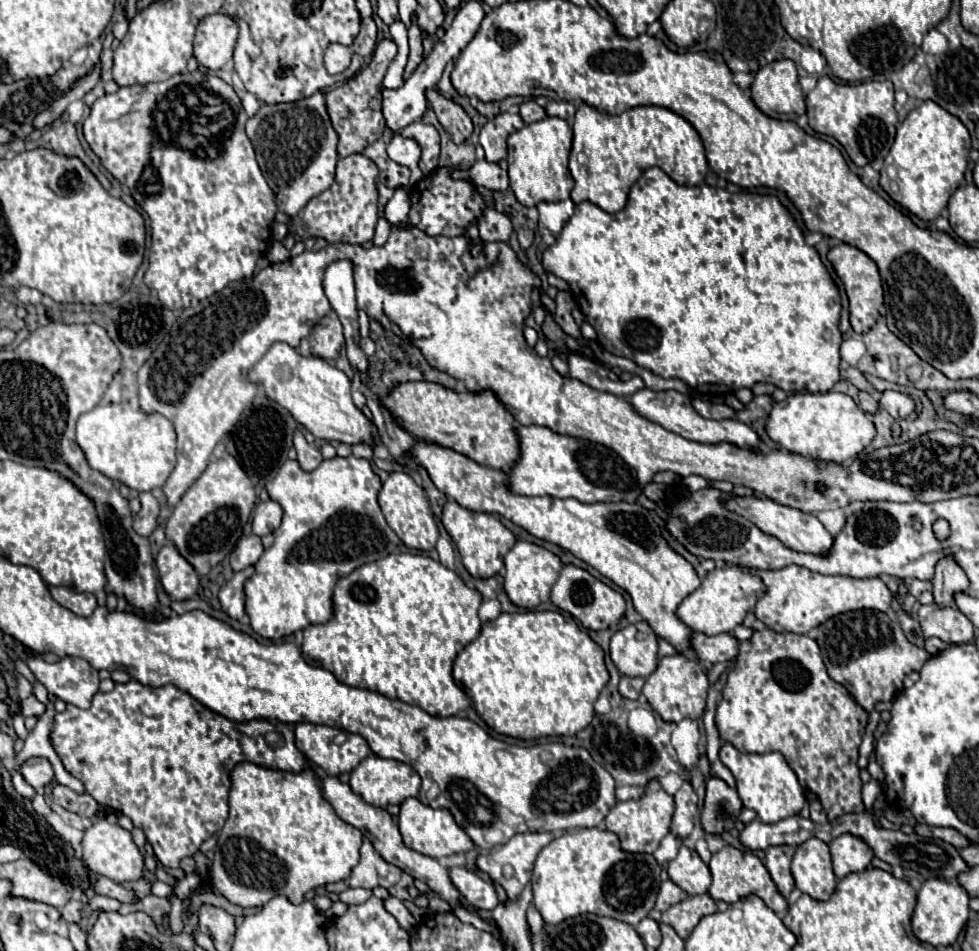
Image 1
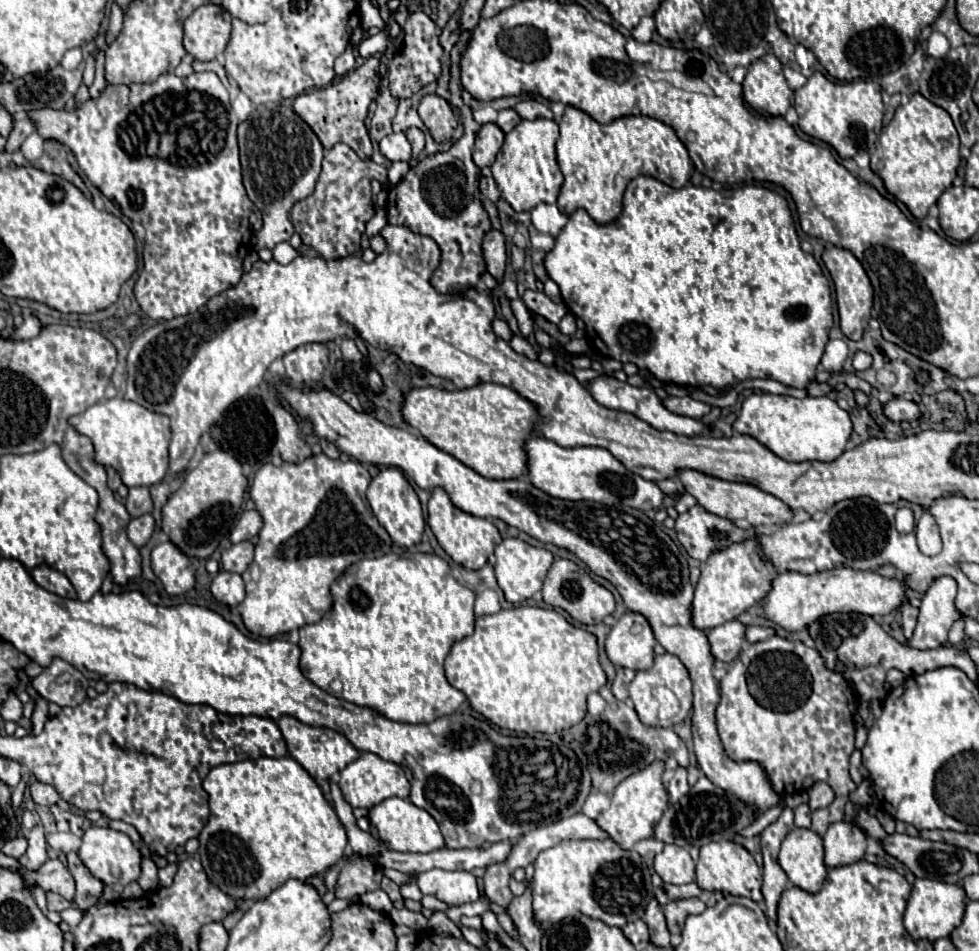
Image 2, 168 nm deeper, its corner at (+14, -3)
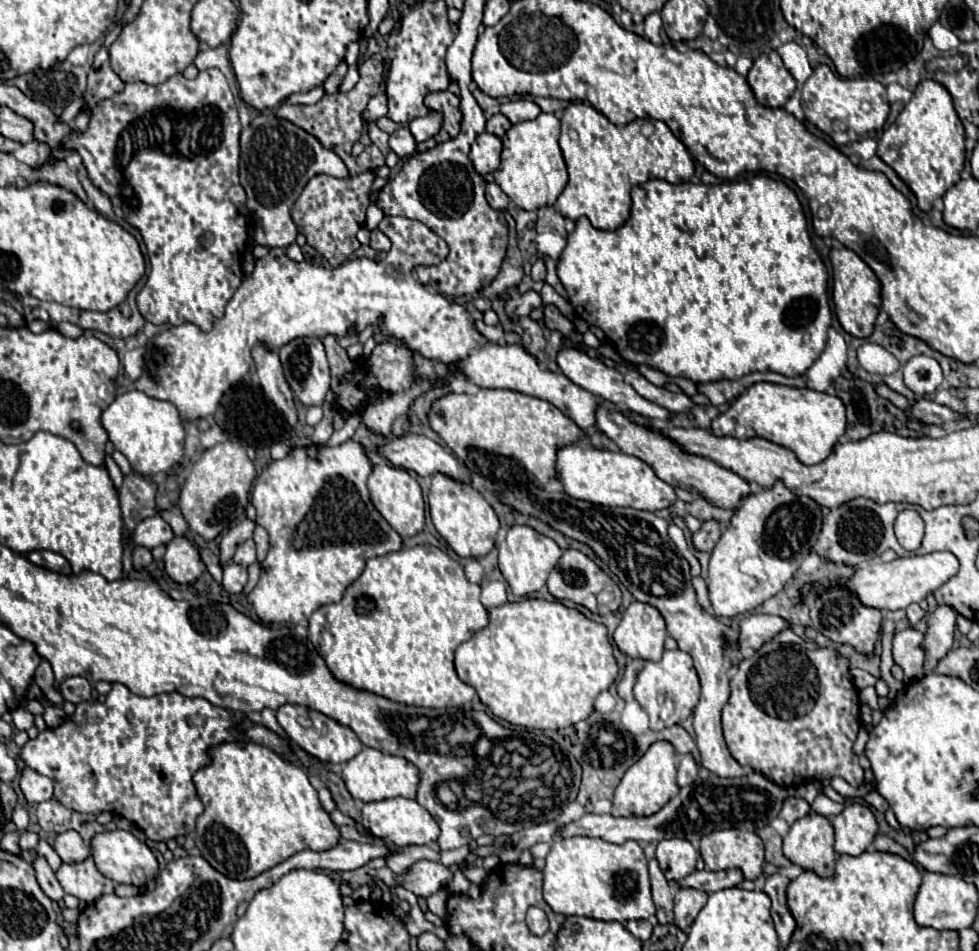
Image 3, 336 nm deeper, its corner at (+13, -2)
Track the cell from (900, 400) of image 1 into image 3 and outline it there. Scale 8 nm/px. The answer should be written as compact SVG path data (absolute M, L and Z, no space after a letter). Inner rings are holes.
M917 399L911 407L909 407L911 415L915 419L919 419L921 423L933 423L933 425L943 425L943 423L949 423L953 419L959 417L959 413L951 411L949 407L943 407L943 405L937 405L935 401L931 399Z

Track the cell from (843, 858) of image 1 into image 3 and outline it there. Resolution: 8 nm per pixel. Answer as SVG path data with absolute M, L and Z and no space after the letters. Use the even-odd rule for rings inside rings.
M849 803L831 823L835 829L837 855L857 857L871 847L873 837L877 835L877 819L865 803Z

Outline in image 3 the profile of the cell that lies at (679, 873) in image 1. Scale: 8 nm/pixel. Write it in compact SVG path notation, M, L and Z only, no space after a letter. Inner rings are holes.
M663 839L657 845L655 859L659 861L659 867L667 881L681 881L689 873L695 871L697 851L689 841L683 839Z

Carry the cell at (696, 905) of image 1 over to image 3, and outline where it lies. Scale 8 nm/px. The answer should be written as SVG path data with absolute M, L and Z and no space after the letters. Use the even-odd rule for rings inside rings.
M679 889L675 895L675 925L681 931L689 931L691 923L699 915L707 901L707 893L697 891L697 889Z

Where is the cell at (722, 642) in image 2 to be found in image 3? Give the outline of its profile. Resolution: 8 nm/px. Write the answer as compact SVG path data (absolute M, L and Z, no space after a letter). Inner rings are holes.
M749 615L737 623L737 645L739 649L751 647L759 649L763 643L771 641L781 629L787 629L787 623L781 617L773 615Z

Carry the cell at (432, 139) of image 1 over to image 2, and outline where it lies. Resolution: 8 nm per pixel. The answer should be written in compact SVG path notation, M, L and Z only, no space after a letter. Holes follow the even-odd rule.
M408 128L406 136L412 144L412 156L418 156L424 150L424 132L420 128Z

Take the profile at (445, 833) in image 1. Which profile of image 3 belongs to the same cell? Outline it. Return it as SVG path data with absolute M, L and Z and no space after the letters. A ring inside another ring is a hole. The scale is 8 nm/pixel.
M393 797L383 801L373 801L363 805L363 825L367 821L367 829L373 837L383 839L387 845L395 847L407 847L407 845L433 845L439 837L439 825L437 821L423 809L417 801L405 799L405 797Z

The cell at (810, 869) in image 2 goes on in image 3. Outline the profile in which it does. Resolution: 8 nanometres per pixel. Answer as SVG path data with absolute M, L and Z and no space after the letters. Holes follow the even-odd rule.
M813 811L795 821L783 837L783 855L801 869L813 871L823 879L831 877L837 859L831 821Z

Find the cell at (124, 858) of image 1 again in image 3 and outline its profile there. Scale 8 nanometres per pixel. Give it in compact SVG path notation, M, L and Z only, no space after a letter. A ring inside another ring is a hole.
M123 829L97 833L91 839L91 855L97 869L115 883L129 883L129 885L143 887L145 881L149 881L157 873L157 859L153 851L145 843L141 843L133 833L123 831Z

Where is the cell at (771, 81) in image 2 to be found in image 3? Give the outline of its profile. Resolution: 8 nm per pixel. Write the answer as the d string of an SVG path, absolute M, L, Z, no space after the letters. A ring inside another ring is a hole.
M769 51L767 55L759 55L749 69L747 83L755 93L755 99L763 107L783 107L787 99L793 95L797 83L791 73L785 69L777 51Z

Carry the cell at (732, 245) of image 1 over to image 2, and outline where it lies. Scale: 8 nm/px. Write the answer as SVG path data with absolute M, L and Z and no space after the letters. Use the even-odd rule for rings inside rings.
M638 176L628 182L624 192L624 208L622 214L610 224L596 224L586 210L576 210L564 230L556 236L556 246L546 254L544 266L548 276L558 284L566 308L586 322L588 342L604 356L632 362L638 368L650 370L658 380L678 384L678 386L736 386L750 378L772 378L792 388L806 388L810 380L816 376L816 368L824 354L824 346L828 342L828 330L832 328L832 298L830 286L822 268L814 260L812 254L806 254L800 248L800 238L796 234L796 226L792 220L792 212L788 202L774 190L764 186L738 186L724 188L720 192L704 186L684 186L674 190L654 178Z

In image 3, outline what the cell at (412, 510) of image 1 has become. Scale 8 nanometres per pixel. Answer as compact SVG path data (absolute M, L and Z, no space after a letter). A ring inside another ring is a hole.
M379 463L373 467L373 473L369 475L369 493L371 493L371 503L375 509L385 517L385 521L405 539L417 535L423 525L425 525L425 503L421 495L419 483L399 467L393 467L389 463Z

